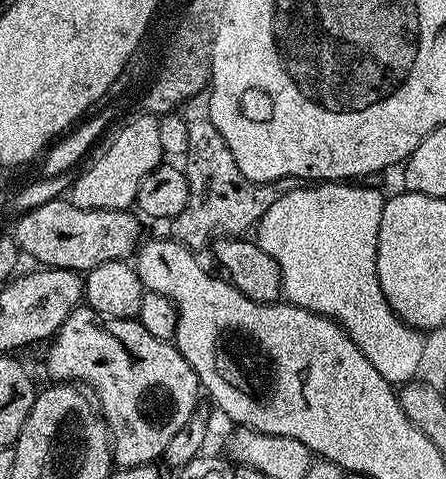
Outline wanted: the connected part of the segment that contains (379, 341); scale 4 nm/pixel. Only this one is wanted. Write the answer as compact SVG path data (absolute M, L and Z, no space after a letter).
M327 180L322 184L300 184L293 192L279 195L277 200L273 200L269 212L265 212L265 216L257 224L257 231L259 230L257 241L260 248L271 257L272 263L276 267L279 265L279 274L283 277L283 290L287 293L284 294L286 301L293 306L312 310L314 314L323 314L326 318L332 318L350 336L353 344L357 344L357 348L361 348L361 352L365 352L365 360L369 360L369 364L373 364L373 368L377 368L377 372L381 372L381 376L385 376L387 382L406 384L412 381L418 372L417 363L420 362L424 335L414 326L410 326L408 322L402 322L393 312L389 300L385 300L385 292L381 292L377 276L377 232L381 228L385 194L379 190L374 190L371 186L363 185L367 184L348 184L343 180Z

